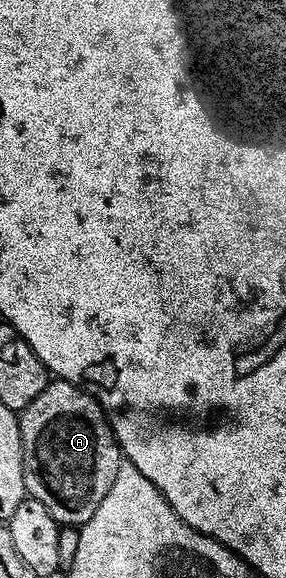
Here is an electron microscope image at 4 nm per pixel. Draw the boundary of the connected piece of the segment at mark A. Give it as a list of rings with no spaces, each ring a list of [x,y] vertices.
[[[54,378],[19,412],[23,481],[28,498],[39,501],[58,523],[73,529],[91,521],[123,462],[105,408],[84,387]]]

